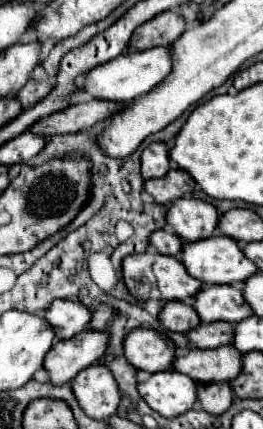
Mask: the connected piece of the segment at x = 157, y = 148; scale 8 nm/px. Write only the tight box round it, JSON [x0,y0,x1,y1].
[142,142,170,178]

